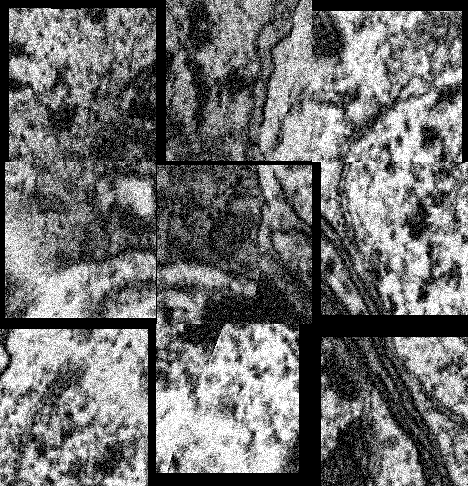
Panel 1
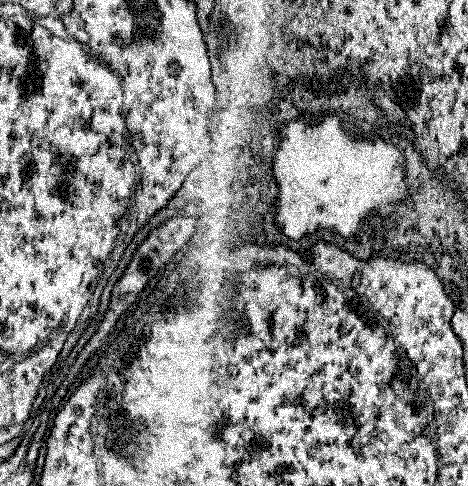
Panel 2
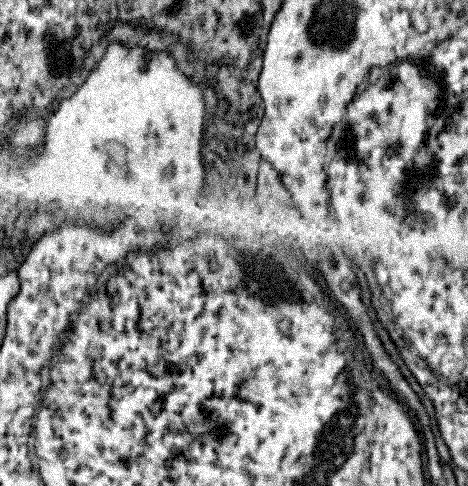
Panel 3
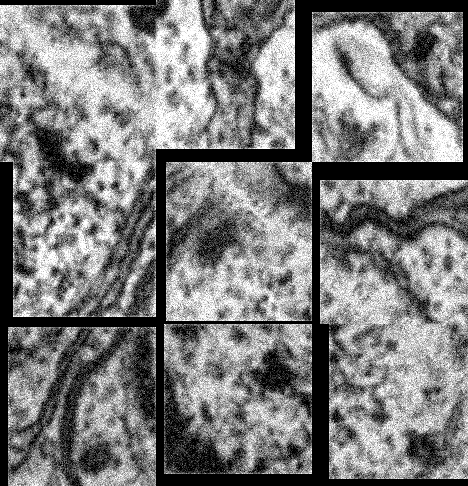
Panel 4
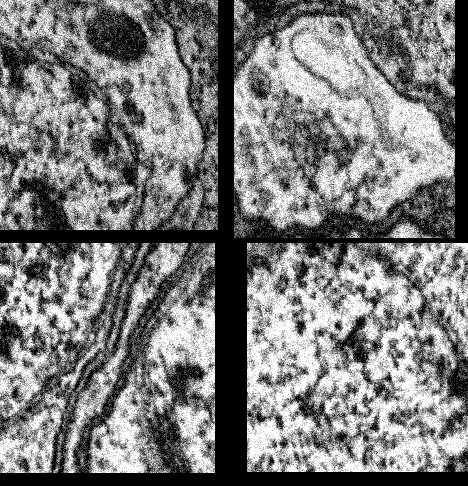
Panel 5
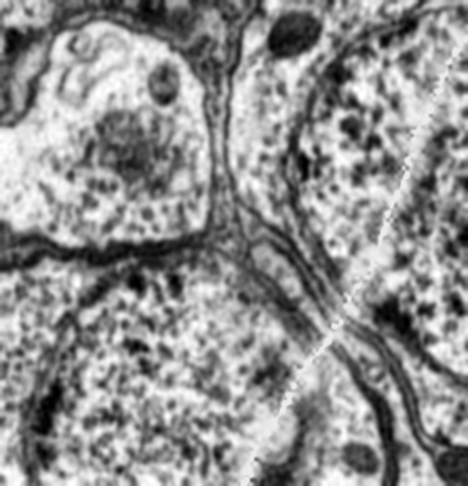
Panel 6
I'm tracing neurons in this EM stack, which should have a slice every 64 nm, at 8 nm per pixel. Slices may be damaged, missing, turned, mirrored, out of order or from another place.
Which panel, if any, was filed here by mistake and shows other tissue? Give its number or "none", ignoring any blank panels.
none

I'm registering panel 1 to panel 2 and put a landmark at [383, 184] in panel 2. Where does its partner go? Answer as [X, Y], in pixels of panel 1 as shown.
[72, 196]

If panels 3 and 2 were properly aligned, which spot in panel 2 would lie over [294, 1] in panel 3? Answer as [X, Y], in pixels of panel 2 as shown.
[180, 10]

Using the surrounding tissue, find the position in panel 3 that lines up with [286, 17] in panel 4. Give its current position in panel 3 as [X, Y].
[181, 55]

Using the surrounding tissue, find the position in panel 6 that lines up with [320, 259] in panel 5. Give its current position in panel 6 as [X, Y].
[156, 275]

